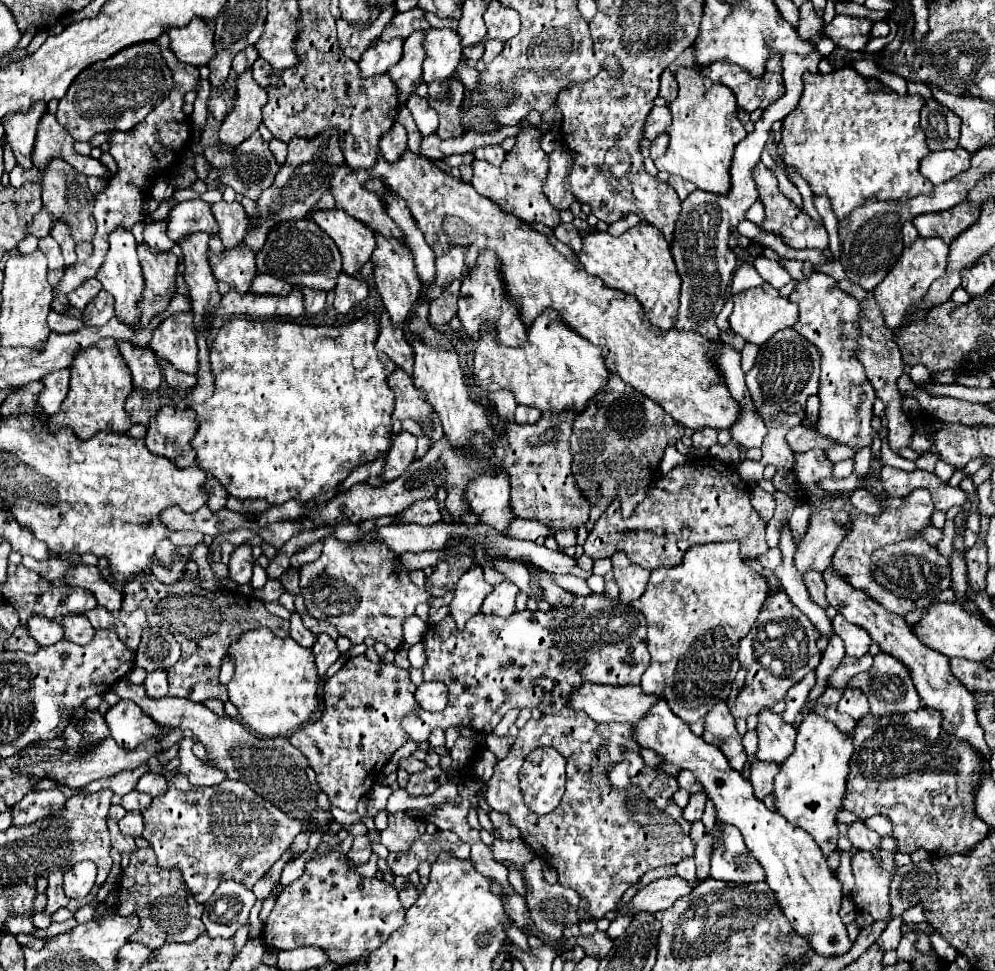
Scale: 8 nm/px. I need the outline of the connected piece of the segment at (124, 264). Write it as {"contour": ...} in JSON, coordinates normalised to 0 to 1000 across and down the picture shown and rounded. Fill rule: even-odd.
{"contour":[[[118,236],[118,238],[114,238],[114,242],[110,242],[110,258],[108,258],[106,271],[97,279],[97,287],[102,289],[104,298],[108,302],[112,302],[116,308],[116,326],[126,335],[136,337],[142,326],[140,310],[144,306],[146,289],[144,289],[144,281],[140,275],[140,267],[138,267],[138,252],[136,252],[136,246],[130,238]]]}

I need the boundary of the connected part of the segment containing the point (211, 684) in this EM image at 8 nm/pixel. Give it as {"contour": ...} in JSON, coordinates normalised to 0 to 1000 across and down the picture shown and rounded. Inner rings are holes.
{"contour":[[[192,580],[188,586],[188,592],[174,602],[160,600],[152,590],[140,590],[124,602],[124,621],[120,629],[108,629],[97,623],[93,629],[85,631],[85,635],[95,648],[114,646],[120,658],[134,670],[140,664],[142,648],[148,648],[150,644],[170,648],[178,656],[178,662],[182,662],[184,670],[180,683],[174,685],[174,691],[170,689],[170,716],[190,718],[200,724],[208,720],[226,720],[226,705],[220,701],[220,691],[230,662],[256,646],[270,646],[280,656],[290,656],[290,640],[272,633],[260,617],[240,611],[210,611],[200,607],[192,596],[198,584]]]}

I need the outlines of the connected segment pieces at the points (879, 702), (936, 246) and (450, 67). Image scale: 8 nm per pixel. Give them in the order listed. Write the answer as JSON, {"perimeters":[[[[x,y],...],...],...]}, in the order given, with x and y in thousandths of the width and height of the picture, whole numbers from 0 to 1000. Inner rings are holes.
{"perimeters":[[[[889,673],[879,675],[877,689],[857,697],[853,701],[853,708],[861,708],[871,716],[877,738],[889,738],[889,736],[897,736],[897,734],[914,734],[914,732],[922,732],[928,728],[926,718],[916,701],[914,689],[906,681],[902,681],[899,677],[893,677]]],[[[922,244],[914,254],[908,256],[906,265],[897,273],[897,277],[889,283],[889,287],[879,296],[879,306],[887,318],[889,333],[893,339],[902,339],[910,331],[910,322],[916,314],[926,310],[926,306],[932,302],[934,294],[950,283],[950,273],[952,273],[952,263],[954,256],[948,250],[946,244],[936,244],[928,246]]],[[[433,28],[425,40],[427,63],[425,63],[425,83],[441,83],[443,79],[453,79],[457,69],[461,67],[463,55],[463,40],[451,28],[437,30]]]]}

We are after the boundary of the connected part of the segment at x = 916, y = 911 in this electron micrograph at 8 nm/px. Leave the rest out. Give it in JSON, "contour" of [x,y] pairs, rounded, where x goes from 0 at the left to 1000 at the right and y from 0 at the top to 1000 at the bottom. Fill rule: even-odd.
{"contour":[[[920,932],[916,936],[912,936],[908,942],[906,942],[909,952],[928,951],[930,949],[930,941],[928,940],[928,932]]]}

